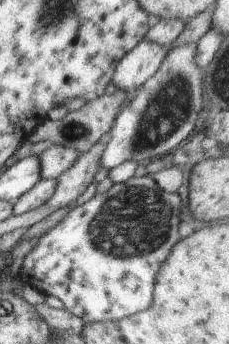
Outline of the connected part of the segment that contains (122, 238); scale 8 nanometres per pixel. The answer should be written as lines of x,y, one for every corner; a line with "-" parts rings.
133,176
122,183
115,183
107,192
97,193
87,202
77,205
56,227
53,227
48,233
45,233
36,240
33,248
23,257
23,264
21,264
20,269
22,278
45,295
50,294
51,296
55,296
55,298
59,298
63,302
64,308
75,316
82,318
85,324
88,322
118,321
122,318
127,318
127,316
133,316
133,314
137,314
141,310
145,310
147,306
151,306
151,300
153,300
155,274
157,274
159,266
165,262
165,258
169,256
169,252
175,246
175,242
179,240
179,234
177,234
177,228
180,225
180,210
179,206
177,206
179,198
178,193
165,194
151,176

